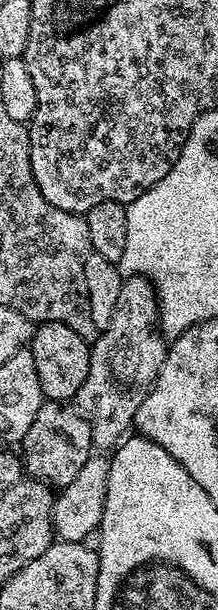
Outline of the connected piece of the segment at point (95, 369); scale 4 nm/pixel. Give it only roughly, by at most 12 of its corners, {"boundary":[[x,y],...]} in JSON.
{"boundary":[[123,278],[80,392],[117,448],[162,374],[154,284]]}

